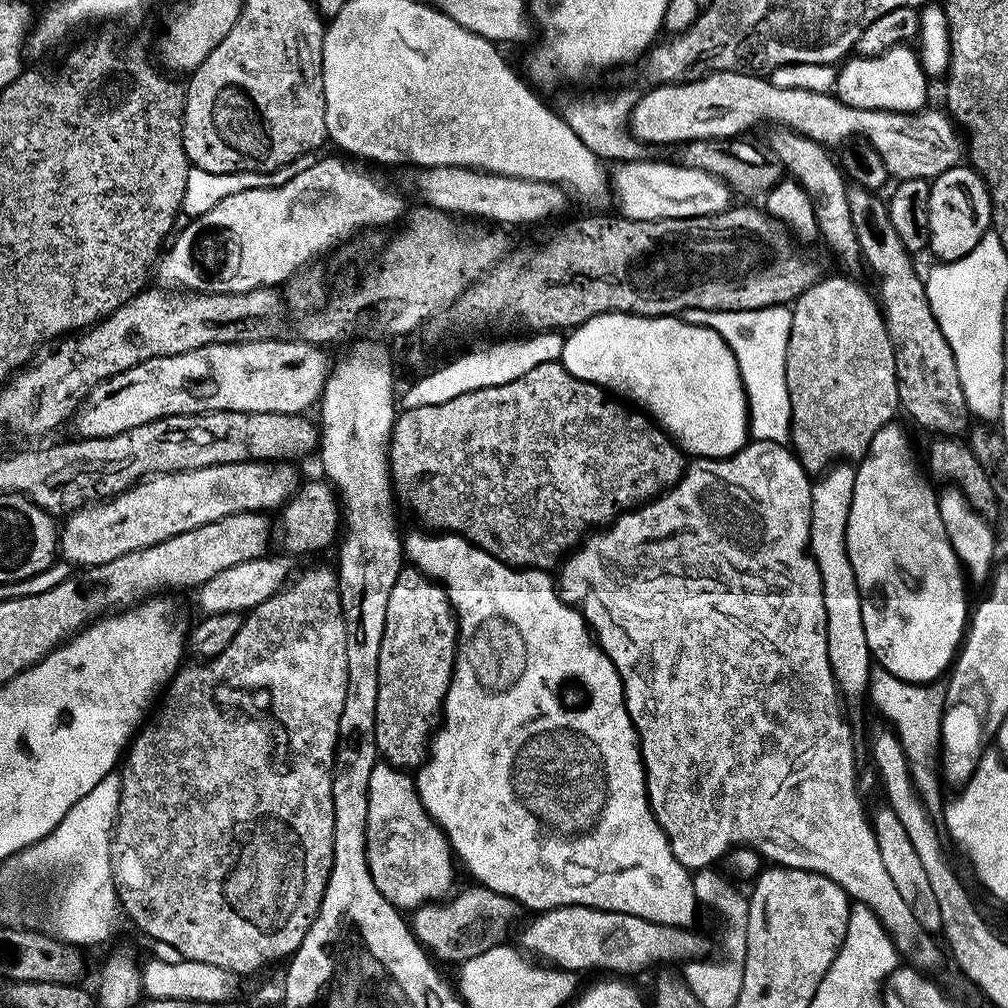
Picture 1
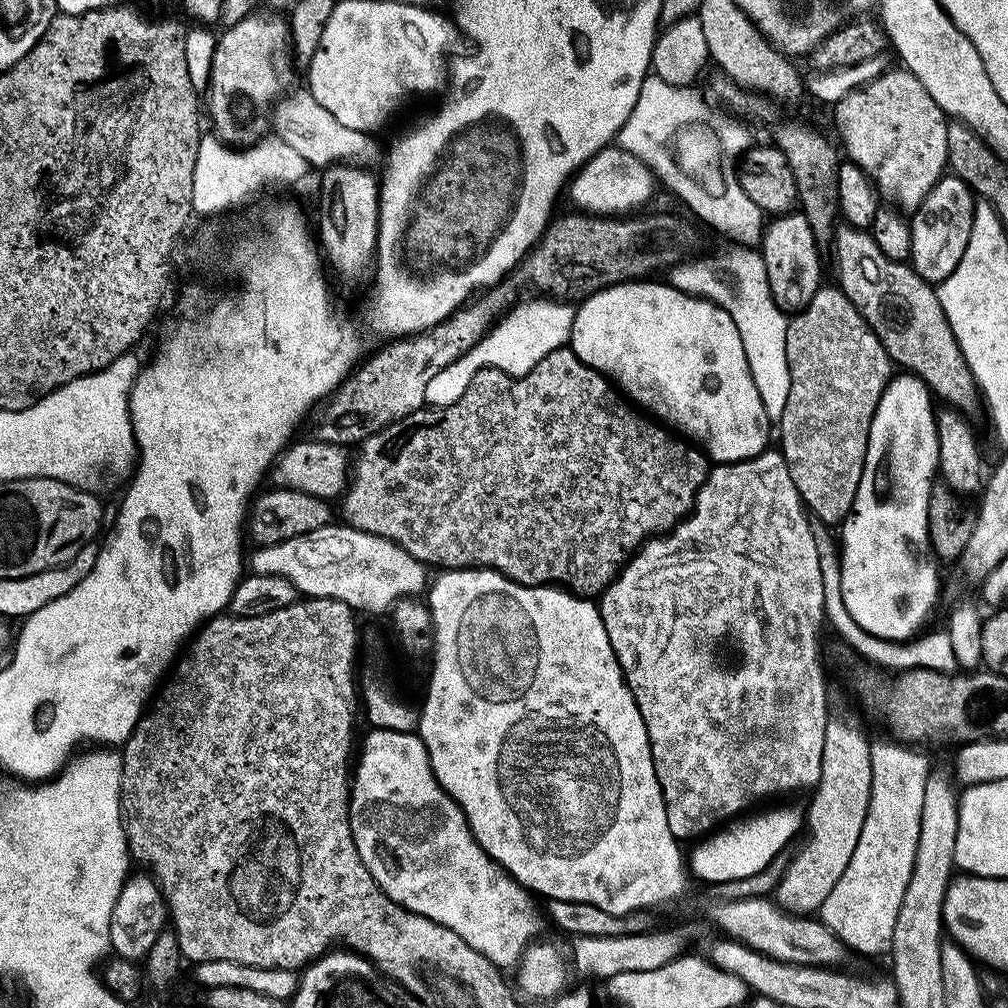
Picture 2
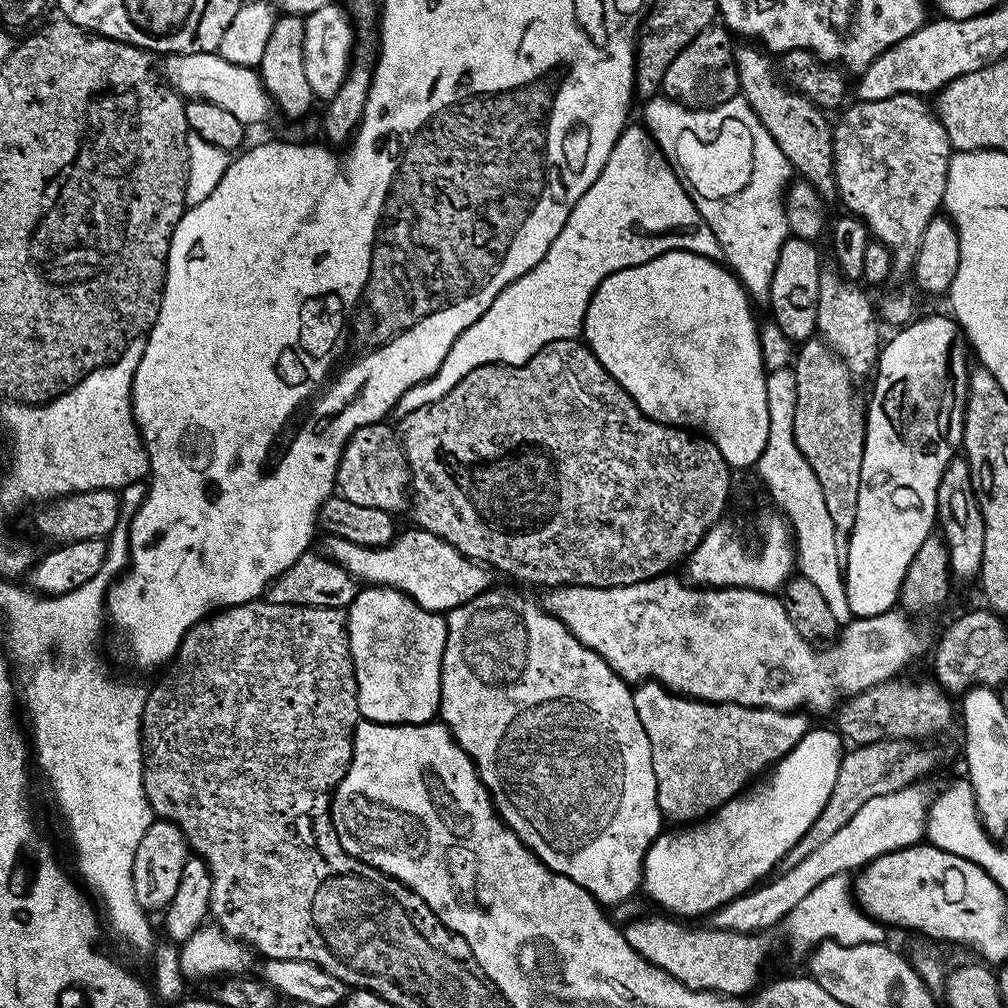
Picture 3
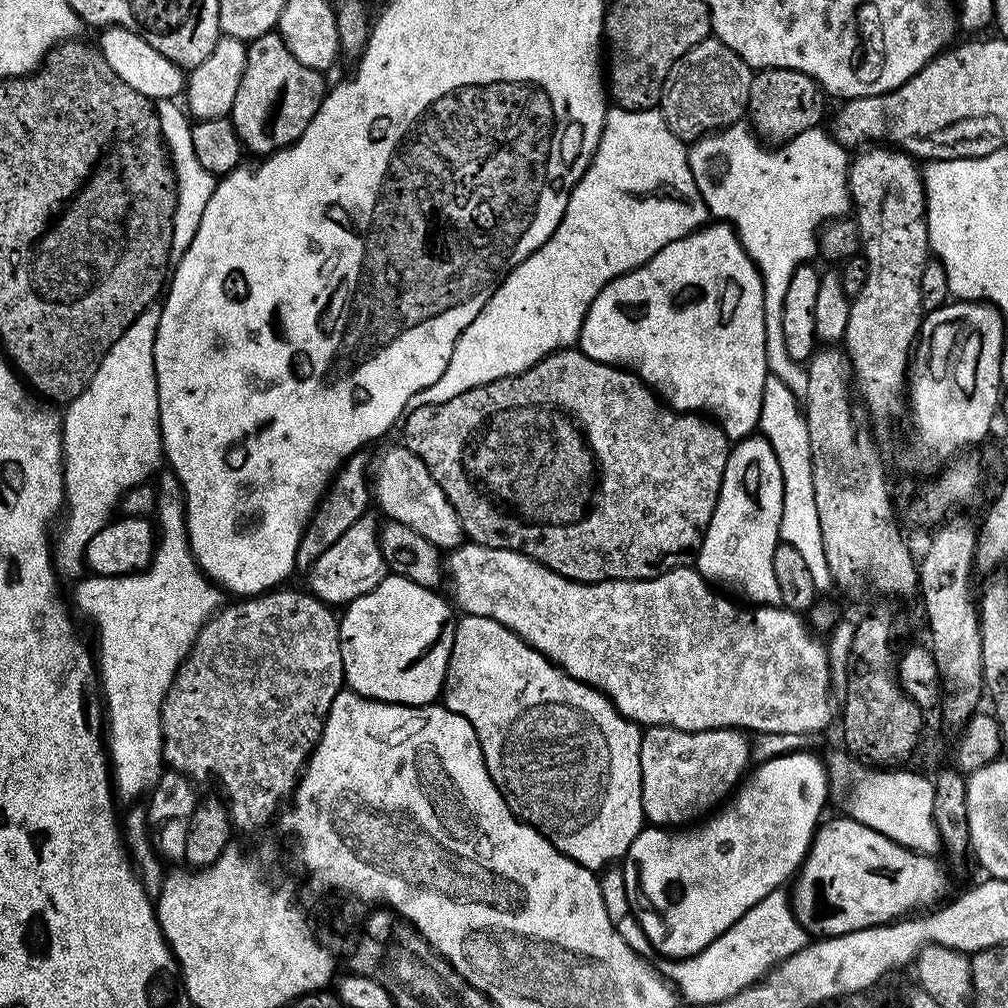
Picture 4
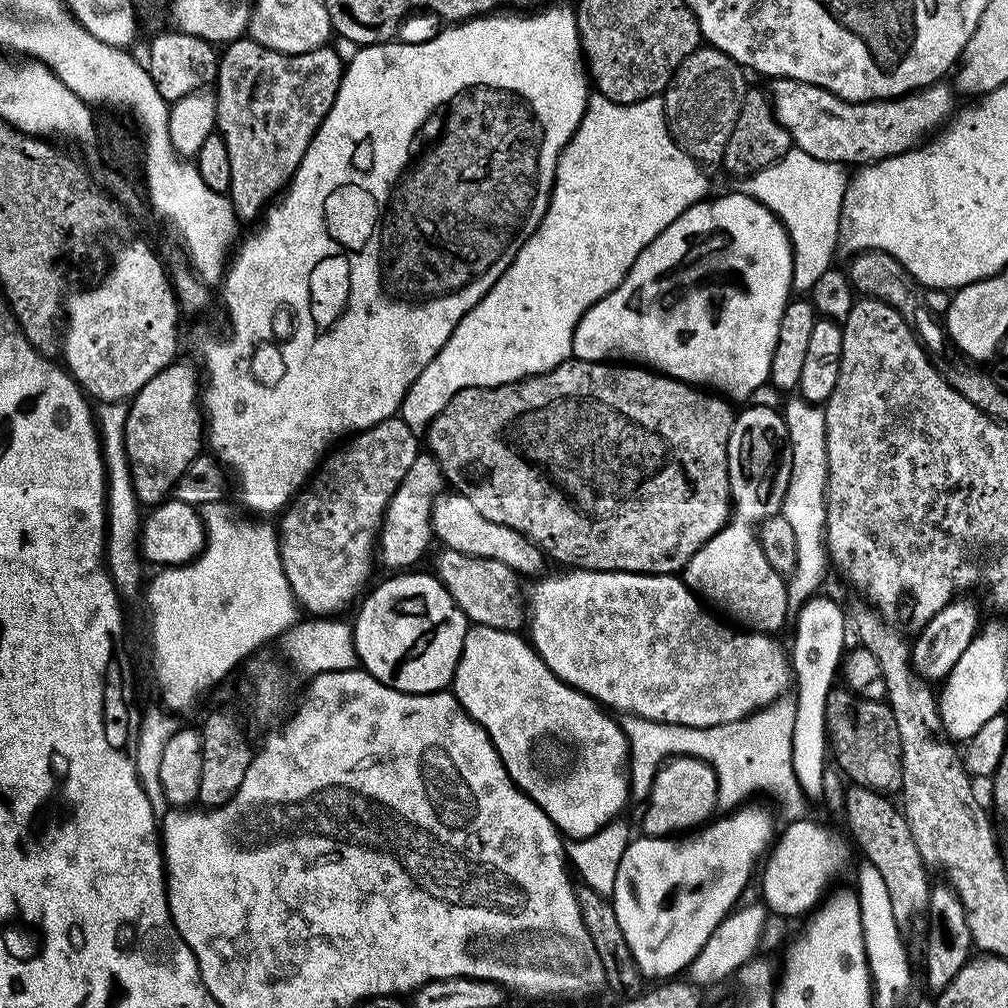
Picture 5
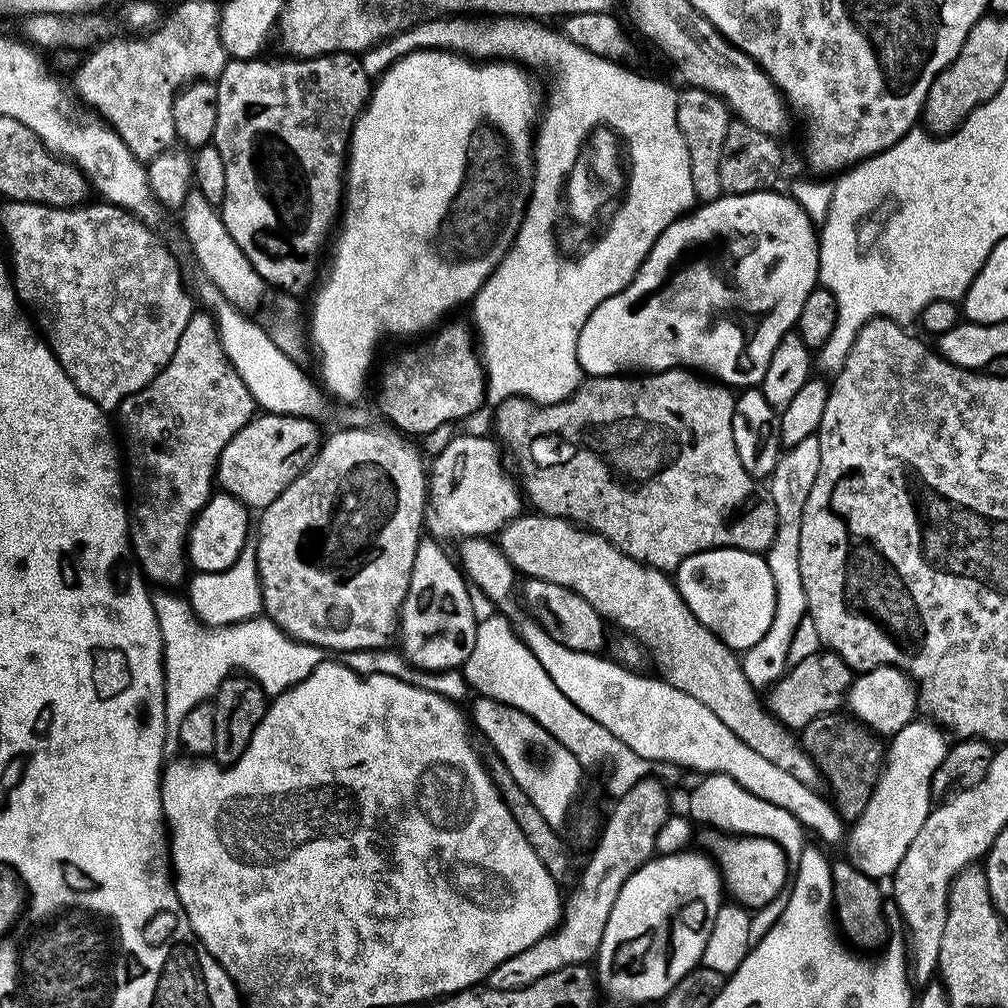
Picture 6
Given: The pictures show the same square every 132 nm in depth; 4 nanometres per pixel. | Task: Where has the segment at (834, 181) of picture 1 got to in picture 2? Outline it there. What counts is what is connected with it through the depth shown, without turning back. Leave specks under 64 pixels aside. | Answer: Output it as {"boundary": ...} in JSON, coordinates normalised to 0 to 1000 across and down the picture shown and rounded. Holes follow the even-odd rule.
{"boundary":[[[834,221],[828,227],[823,239],[825,250],[829,253],[829,278],[833,289],[843,296],[847,308],[857,313],[865,330],[875,339],[879,351],[885,356],[886,362],[895,364],[908,371],[921,382],[930,394],[937,396],[938,402],[949,407],[961,407],[970,401],[970,386],[968,377],[960,366],[958,355],[938,319],[938,312],[929,295],[929,286],[921,282],[900,261],[879,256],[875,248],[871,248],[871,240],[867,240],[864,229],[855,226],[844,226],[842,222]]]}

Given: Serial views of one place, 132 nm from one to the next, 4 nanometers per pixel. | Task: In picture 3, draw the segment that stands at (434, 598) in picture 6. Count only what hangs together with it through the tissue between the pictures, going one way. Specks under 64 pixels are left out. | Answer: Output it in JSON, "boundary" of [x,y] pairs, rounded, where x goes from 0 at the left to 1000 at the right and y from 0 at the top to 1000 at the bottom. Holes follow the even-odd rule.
{"boundary":[[[380,581],[358,582],[345,600],[343,610],[358,711],[376,718],[430,717],[437,704],[437,666],[444,632],[443,614],[413,599],[403,588]]]}

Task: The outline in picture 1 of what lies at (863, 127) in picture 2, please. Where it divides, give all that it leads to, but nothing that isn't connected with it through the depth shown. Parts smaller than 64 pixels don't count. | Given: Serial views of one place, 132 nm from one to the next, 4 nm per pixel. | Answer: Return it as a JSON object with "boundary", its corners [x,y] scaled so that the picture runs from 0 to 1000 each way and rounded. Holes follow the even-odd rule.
{"boundary":[[[890,46],[879,50],[873,56],[850,55],[849,60],[841,58],[836,61],[835,66],[830,70],[828,94],[837,103],[848,107],[870,107],[880,111],[912,111],[918,106],[921,99],[922,76],[918,74],[916,65],[913,64],[913,57],[901,46]]]}

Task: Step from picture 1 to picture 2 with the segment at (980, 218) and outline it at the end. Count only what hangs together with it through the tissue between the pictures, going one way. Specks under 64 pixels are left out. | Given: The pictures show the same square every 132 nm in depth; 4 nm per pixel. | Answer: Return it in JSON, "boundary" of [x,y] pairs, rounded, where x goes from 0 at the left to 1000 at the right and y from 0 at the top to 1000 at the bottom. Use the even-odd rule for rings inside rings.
{"boundary":[[[938,173],[933,180],[919,192],[915,204],[904,211],[903,225],[903,264],[921,282],[932,284],[946,268],[950,268],[950,260],[954,260],[954,252],[958,252],[958,240],[962,240],[962,228],[968,211],[969,195],[954,177]]]}

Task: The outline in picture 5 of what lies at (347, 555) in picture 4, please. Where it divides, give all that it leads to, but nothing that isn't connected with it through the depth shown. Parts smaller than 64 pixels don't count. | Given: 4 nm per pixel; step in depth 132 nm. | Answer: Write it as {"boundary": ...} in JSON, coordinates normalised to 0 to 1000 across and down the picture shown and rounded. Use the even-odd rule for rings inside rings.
{"boundary":[[[427,450],[414,451],[411,462],[407,462],[407,466],[403,466],[403,474],[399,474],[399,478],[395,482],[393,489],[387,494],[385,505],[381,508],[381,519],[377,522],[377,531],[375,533],[375,556],[382,560],[383,563],[389,563],[385,565],[405,565],[417,556],[417,551],[425,544],[425,539],[430,539],[429,531],[429,497],[438,491],[438,469],[437,461],[433,459],[433,455]]]}

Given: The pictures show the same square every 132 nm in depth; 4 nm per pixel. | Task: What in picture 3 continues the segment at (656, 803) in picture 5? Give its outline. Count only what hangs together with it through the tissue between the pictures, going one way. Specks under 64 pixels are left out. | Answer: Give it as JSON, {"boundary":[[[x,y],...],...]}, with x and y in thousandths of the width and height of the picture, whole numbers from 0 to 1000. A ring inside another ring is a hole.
{"boundary":[[[650,677],[630,680],[627,691],[629,704],[633,704],[633,712],[637,716],[637,724],[641,724],[641,732],[645,732],[653,800],[660,814],[693,815],[705,810],[711,802],[733,790],[755,767],[784,748],[784,744],[788,744],[788,740],[792,740],[794,733],[804,724],[803,711],[793,705],[773,706],[731,698],[703,698],[700,694],[688,694],[686,690],[672,690],[658,679]]]}

